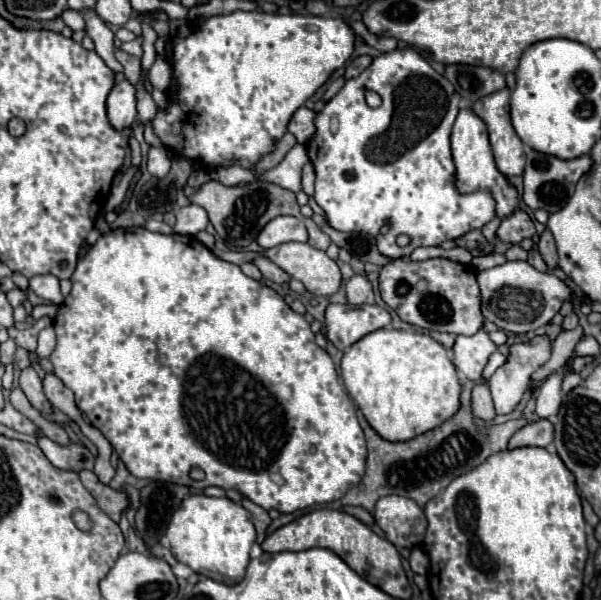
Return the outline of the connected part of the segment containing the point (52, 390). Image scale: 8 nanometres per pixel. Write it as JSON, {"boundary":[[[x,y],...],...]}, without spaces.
{"boundary":[[[46,375],[44,377],[44,393],[48,397],[48,401],[52,403],[52,407],[56,407],[58,411],[66,413],[70,419],[74,419],[80,427],[84,427],[84,421],[80,417],[78,407],[74,405],[74,393],[70,389],[66,389],[62,385],[62,381],[56,375]]]}

